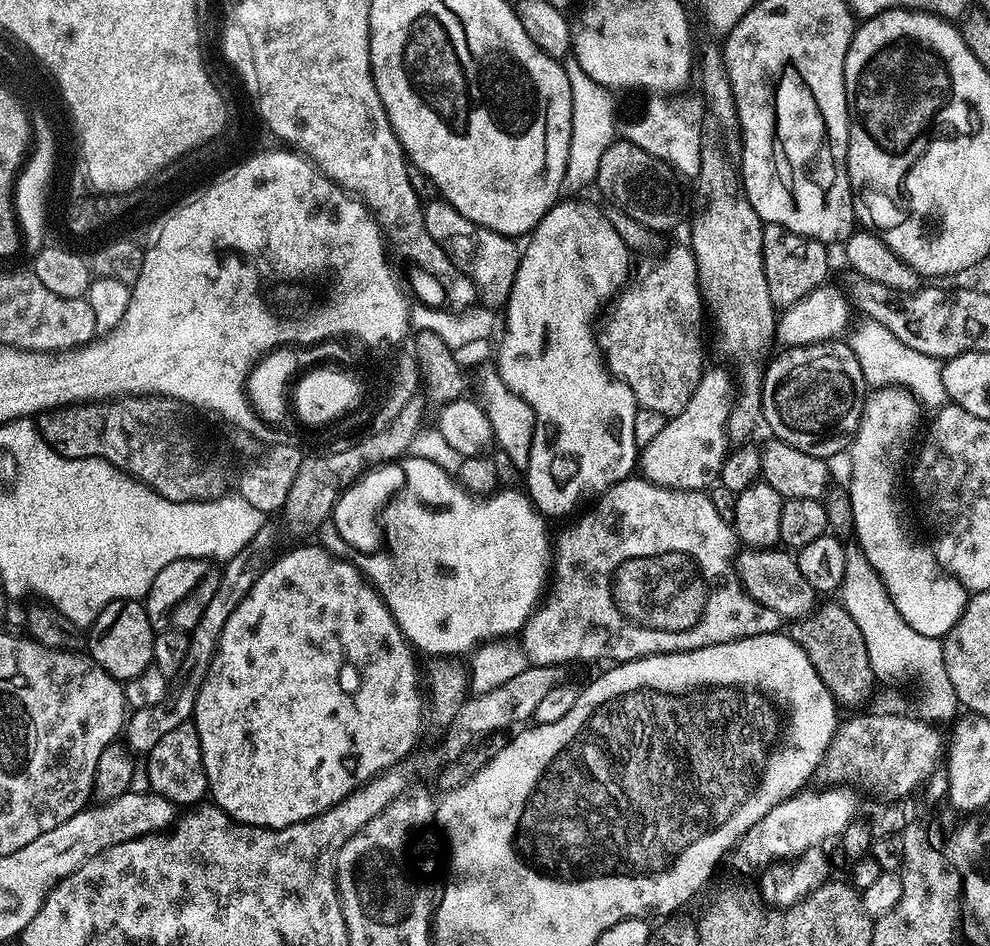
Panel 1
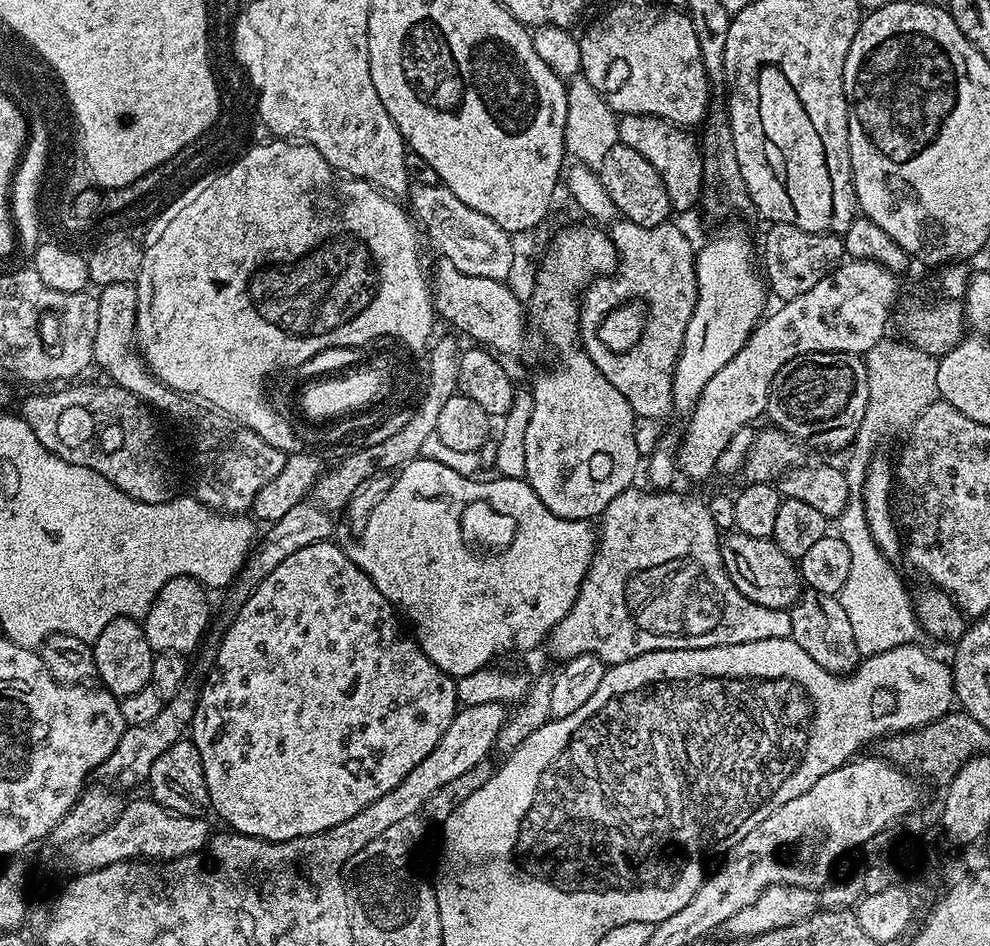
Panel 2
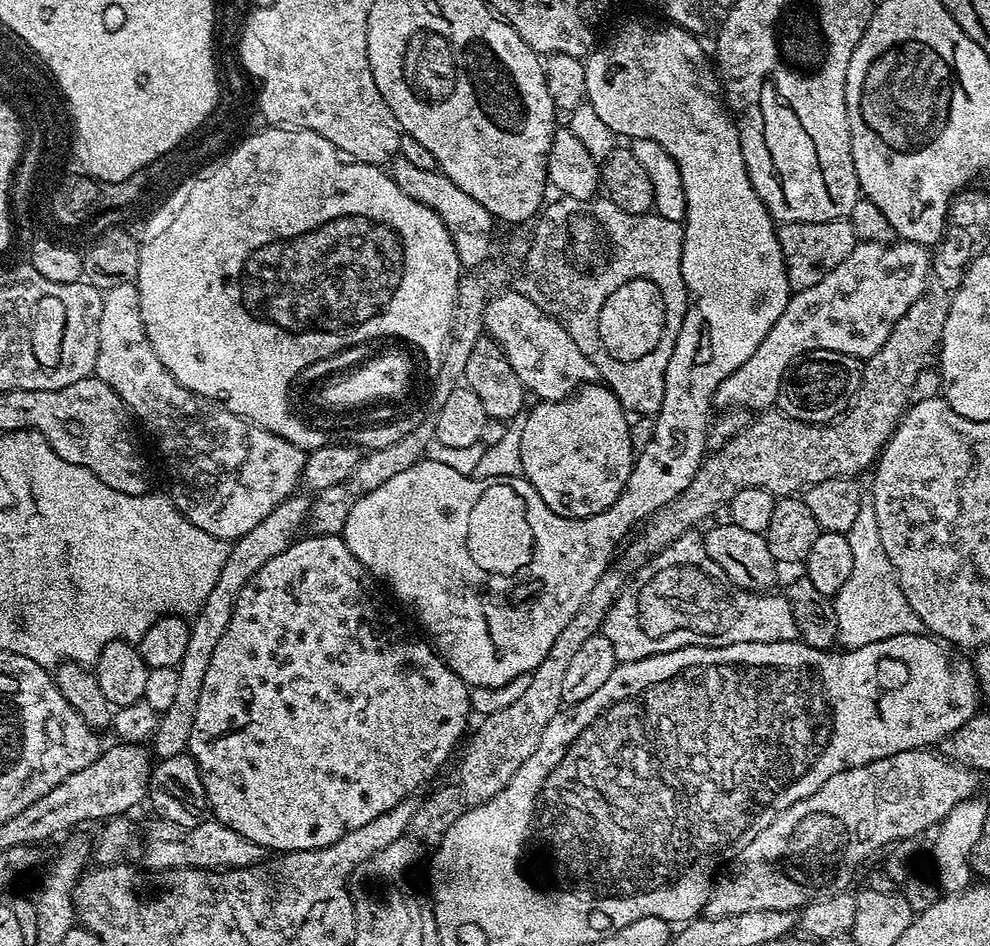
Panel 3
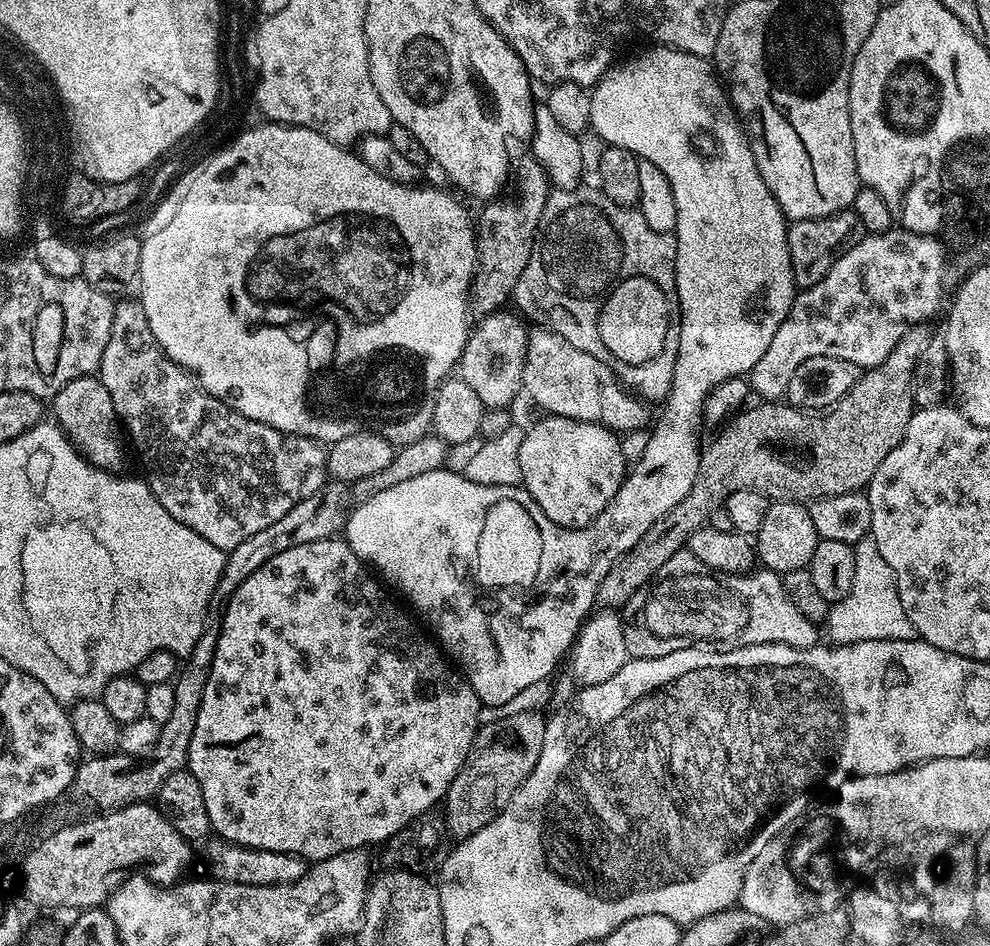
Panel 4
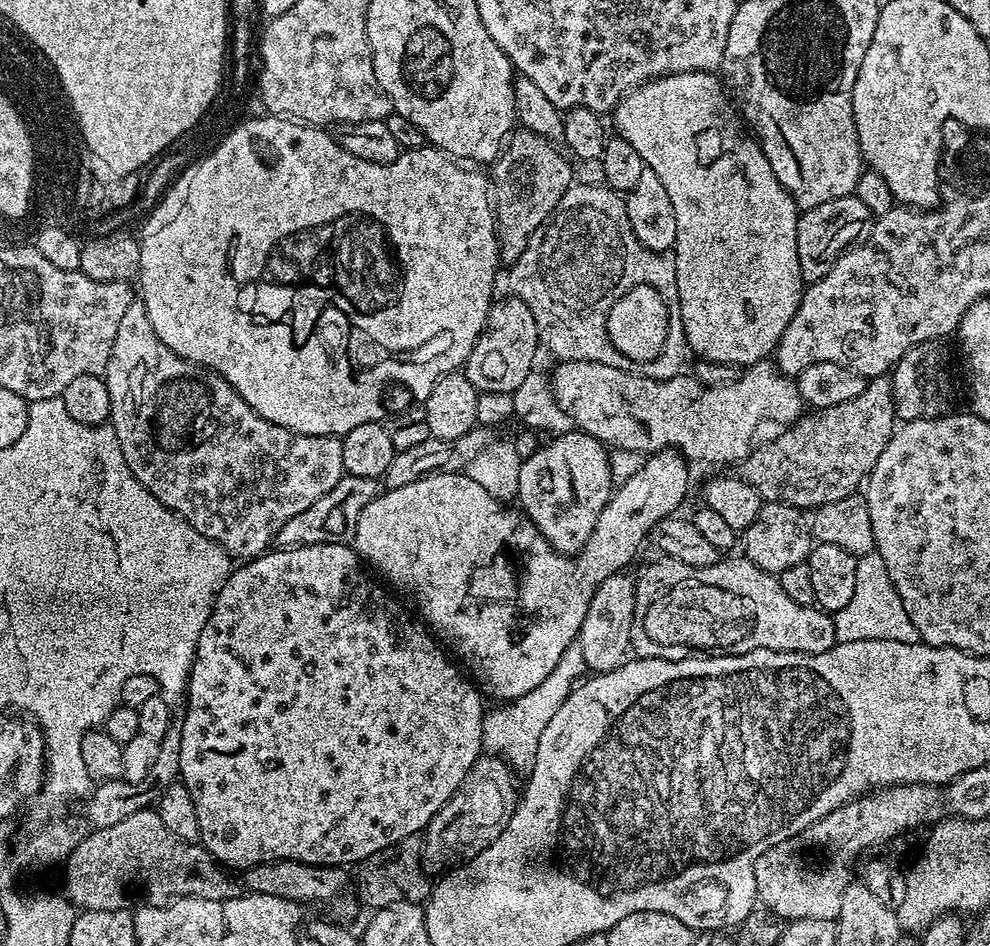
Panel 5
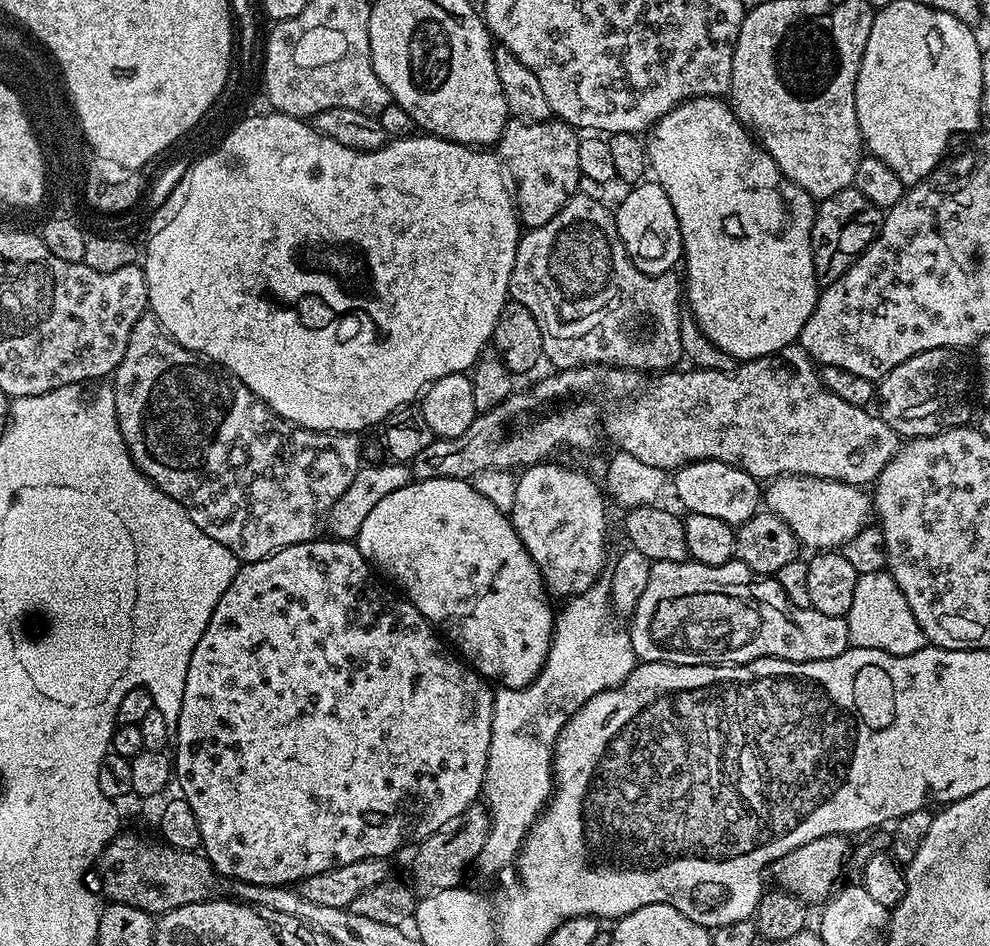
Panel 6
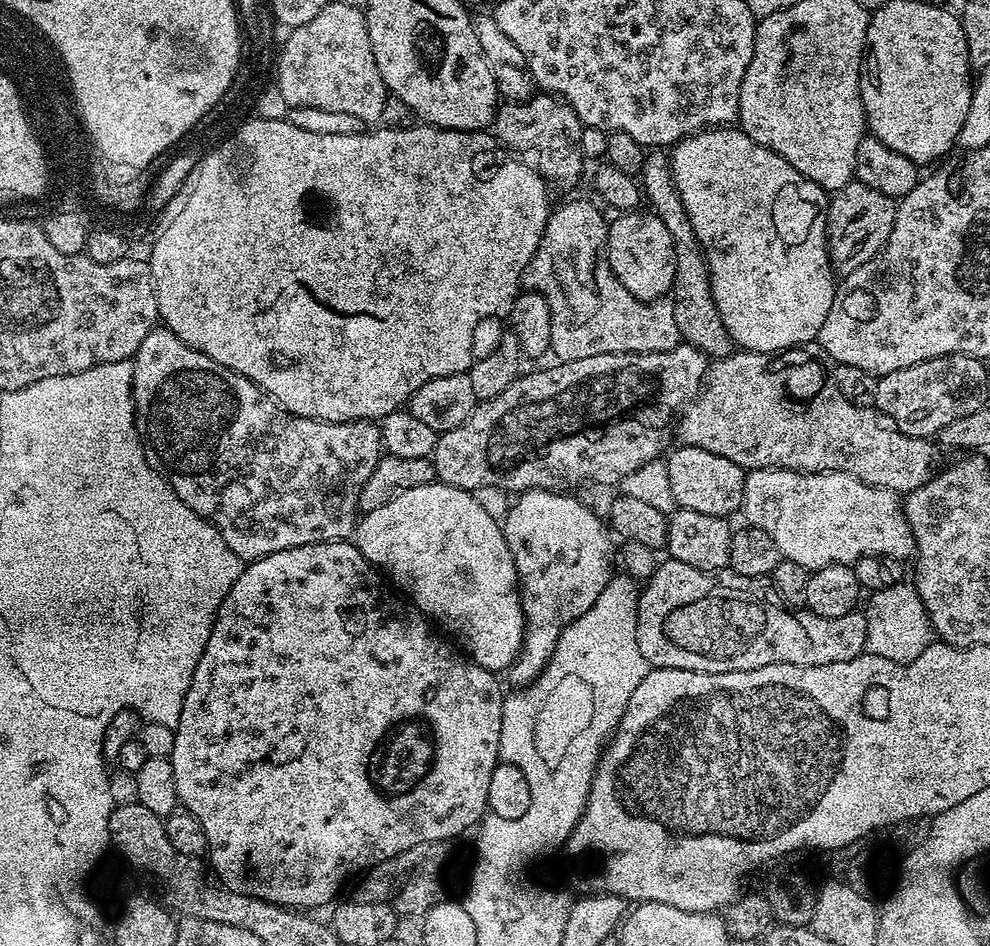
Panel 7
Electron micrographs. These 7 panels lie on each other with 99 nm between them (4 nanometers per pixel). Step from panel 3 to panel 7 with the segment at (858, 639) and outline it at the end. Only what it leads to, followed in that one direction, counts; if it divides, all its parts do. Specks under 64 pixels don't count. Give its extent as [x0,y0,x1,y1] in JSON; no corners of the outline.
[863,582,933,664]

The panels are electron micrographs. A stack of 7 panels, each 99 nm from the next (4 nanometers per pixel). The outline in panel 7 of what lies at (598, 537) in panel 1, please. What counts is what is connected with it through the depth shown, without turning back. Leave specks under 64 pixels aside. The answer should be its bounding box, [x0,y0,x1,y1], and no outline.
[636,558,866,674]

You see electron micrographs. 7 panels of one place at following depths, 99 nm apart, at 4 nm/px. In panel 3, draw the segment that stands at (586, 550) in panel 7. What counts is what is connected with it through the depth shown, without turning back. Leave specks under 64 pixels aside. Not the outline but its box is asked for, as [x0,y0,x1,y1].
[520,382,634,518]

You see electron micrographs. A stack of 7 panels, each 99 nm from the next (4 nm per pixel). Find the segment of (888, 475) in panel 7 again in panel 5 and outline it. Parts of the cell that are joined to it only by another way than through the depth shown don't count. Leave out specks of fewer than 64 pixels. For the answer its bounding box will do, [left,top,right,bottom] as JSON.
[550,359,806,465]

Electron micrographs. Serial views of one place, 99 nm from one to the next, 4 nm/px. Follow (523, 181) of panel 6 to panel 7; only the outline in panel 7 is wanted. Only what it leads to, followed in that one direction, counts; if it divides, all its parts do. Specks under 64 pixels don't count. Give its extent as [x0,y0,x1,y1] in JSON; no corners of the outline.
[494,94,586,188]

